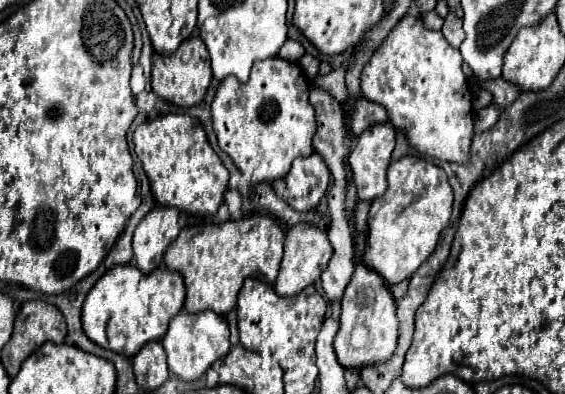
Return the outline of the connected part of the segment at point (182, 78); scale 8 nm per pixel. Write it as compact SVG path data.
M191 36L187 42L183 42L177 48L177 52L171 56L155 56L153 58L153 70L151 70L153 92L175 106L187 108L187 106L199 104L209 88L209 82L211 82L211 62L209 62L203 40L197 36Z

